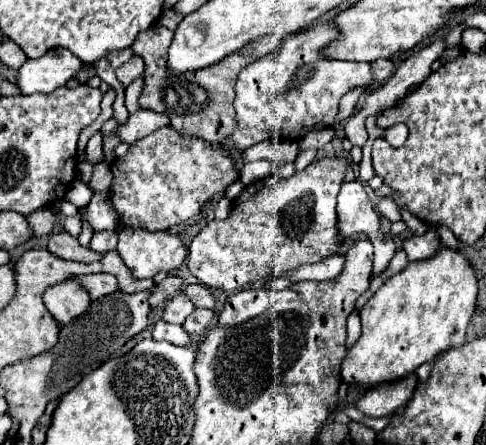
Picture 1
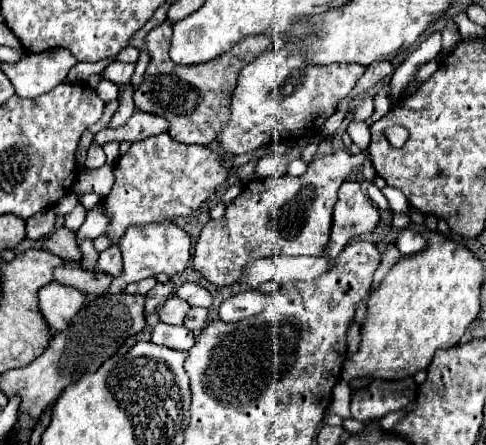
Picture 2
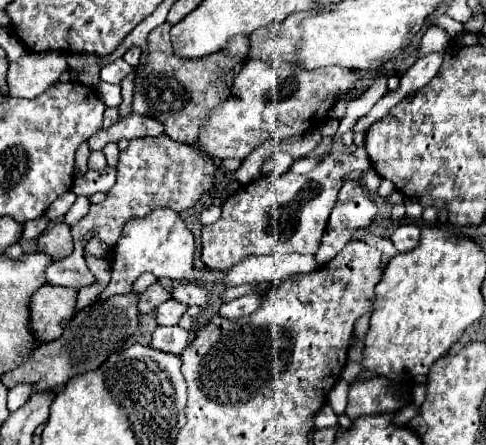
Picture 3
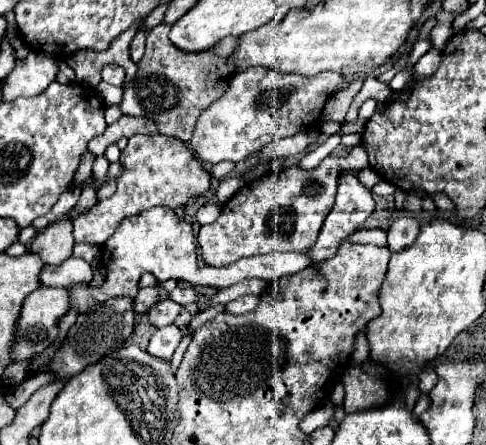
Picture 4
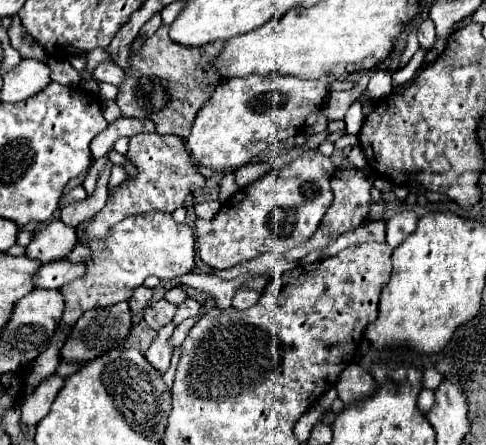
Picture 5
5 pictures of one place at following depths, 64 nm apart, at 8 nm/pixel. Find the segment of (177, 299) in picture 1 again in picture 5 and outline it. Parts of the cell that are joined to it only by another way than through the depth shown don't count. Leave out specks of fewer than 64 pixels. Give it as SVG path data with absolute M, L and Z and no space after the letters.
M152 300L150 306L144 308L144 322L150 328L160 330L164 324L172 322L174 310L176 310L176 306L174 304L168 304L166 300Z

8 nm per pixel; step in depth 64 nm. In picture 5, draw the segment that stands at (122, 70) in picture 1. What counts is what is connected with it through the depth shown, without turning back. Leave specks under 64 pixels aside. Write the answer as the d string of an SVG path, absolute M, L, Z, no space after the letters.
M104 62L94 70L94 78L98 82L108 82L108 84L118 86L122 80L122 68L116 66L114 62Z

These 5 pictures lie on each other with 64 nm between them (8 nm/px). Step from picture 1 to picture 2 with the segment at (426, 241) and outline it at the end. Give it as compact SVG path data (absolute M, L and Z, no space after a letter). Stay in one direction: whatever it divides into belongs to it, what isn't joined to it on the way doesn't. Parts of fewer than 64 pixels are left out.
M404 228L398 232L398 238L396 238L396 248L408 256L412 252L420 252L420 248L424 248L424 238L420 232L412 230L412 228Z

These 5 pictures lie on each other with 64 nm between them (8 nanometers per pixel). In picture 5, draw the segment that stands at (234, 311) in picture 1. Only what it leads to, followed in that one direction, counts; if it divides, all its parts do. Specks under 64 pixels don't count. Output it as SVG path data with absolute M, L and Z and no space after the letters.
M238 288L232 298L232 306L236 310L246 310L246 308L252 308L258 300L260 300L260 292L250 290L250 288Z

